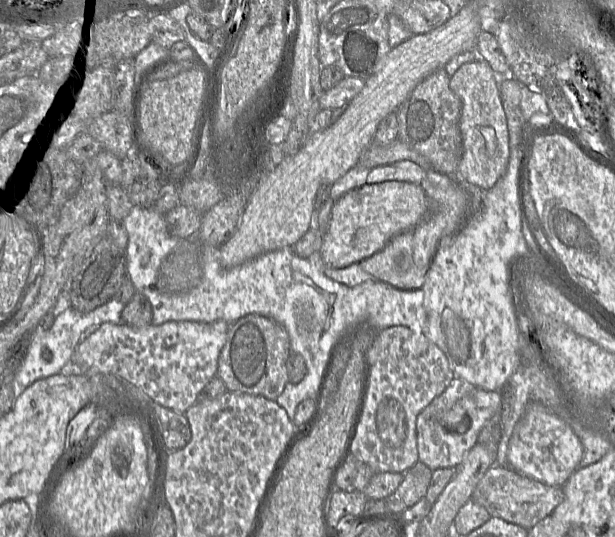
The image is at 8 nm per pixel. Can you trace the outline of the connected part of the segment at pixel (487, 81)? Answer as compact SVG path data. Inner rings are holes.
M483 59L460 66L450 79L450 88L461 102L462 157L456 180L465 188L493 188L505 174L510 156L509 133L495 72Z

